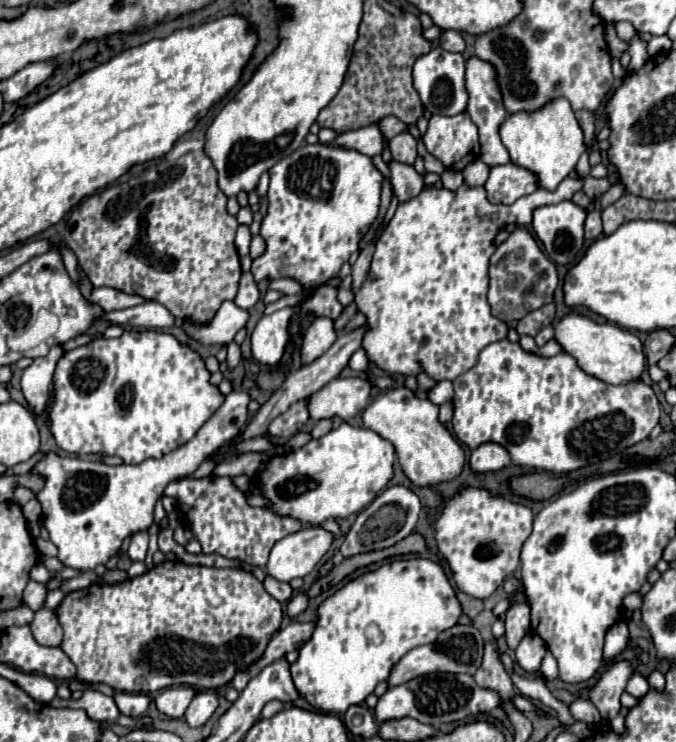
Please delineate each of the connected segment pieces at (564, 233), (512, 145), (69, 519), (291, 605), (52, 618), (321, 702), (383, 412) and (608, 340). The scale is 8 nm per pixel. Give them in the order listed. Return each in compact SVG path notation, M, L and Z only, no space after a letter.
M572 201L546 205L534 211L532 229L554 263L578 263L584 253L584 219L586 209L574 205Z
M558 99L558 103L534 111L534 115L508 115L500 127L500 137L512 163L532 171L538 177L538 187L546 191L556 191L560 181L574 171L578 157L586 151L584 133L566 99Z
M232 391L220 409L200 427L200 431L184 445L160 459L146 459L140 465L106 465L102 461L84 461L78 457L60 457L52 451L30 469L44 479L36 499L42 507L42 523L50 541L58 547L58 559L64 567L88 571L104 565L124 539L146 531L154 521L154 505L174 479L192 475L200 463L228 445L248 419L248 391Z
M300 591L298 595L294 595L290 601L288 601L288 615L290 617L298 617L308 605L308 595L306 591Z
M40 609L30 623L34 639L44 647L60 647L62 643L62 627L52 609Z
M430 559L386 563L380 569L364 573L358 579L346 583L318 607L316 631L312 639L300 649L298 661L290 667L294 685L312 707L326 713L346 713L348 707L364 703L364 699L380 681L386 681L390 667L402 655L406 655L406 651L424 643L434 643L434 639L446 627L454 627L458 623L460 615L462 605L438 563Z
M392 387L372 395L370 403L362 411L362 423L366 429L378 433L390 441L396 449L402 471L414 485L438 485L460 475L466 465L466 455L454 435L438 421L438 405L428 399L420 399L408 387Z
M576 311L566 313L560 321L554 323L554 339L568 355L576 359L578 367L584 373L612 385L638 381L646 367L642 343L634 333L620 329L618 325L612 325L612 323L596 323L590 317Z

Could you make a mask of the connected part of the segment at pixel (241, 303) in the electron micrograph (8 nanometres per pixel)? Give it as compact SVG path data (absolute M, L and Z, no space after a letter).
M244 273L242 279L240 279L240 289L238 289L234 303L242 309L250 309L250 307L256 305L258 299L260 299L260 289L258 289L254 277L250 273Z

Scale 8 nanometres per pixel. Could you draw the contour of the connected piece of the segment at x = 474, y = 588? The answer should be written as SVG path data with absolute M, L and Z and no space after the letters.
M462 487L452 497L446 497L438 519L434 521L434 527L436 527L438 551L442 553L452 571L454 585L470 597L478 599L490 597L496 591L496 587L500 587L516 571L520 563L520 549L532 531L532 519L534 515L530 507L504 499L502 495L492 495L488 489Z

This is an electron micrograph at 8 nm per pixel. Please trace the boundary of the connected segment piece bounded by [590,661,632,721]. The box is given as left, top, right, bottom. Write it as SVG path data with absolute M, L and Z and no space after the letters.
M618 661L608 673L602 675L602 679L592 687L590 701L600 711L602 719L612 721L620 713L620 695L626 689L626 683L632 675L628 661Z

